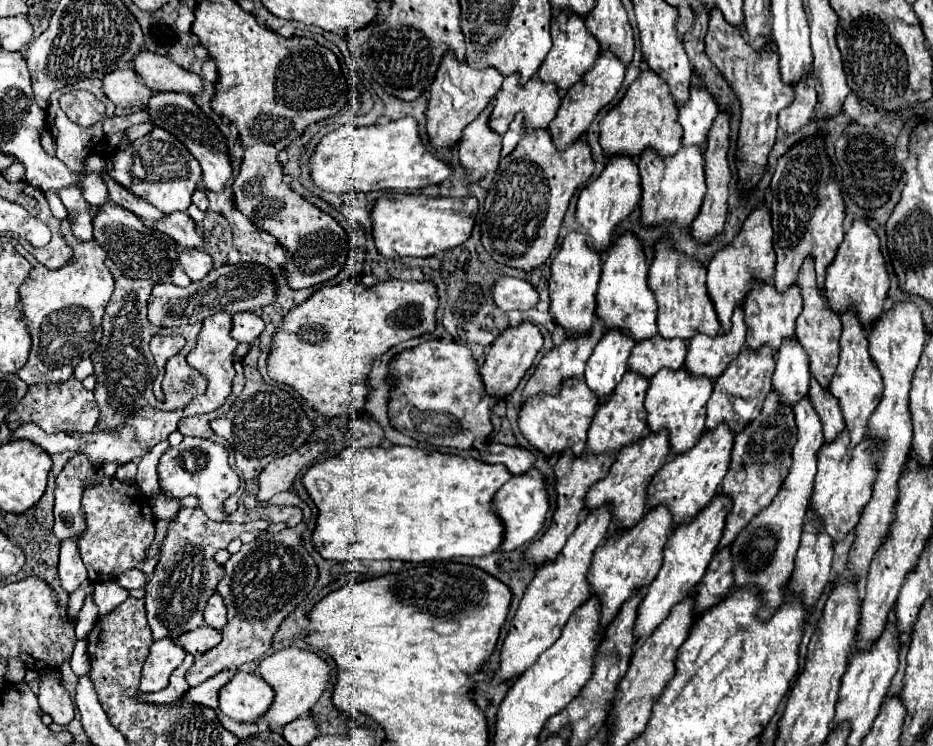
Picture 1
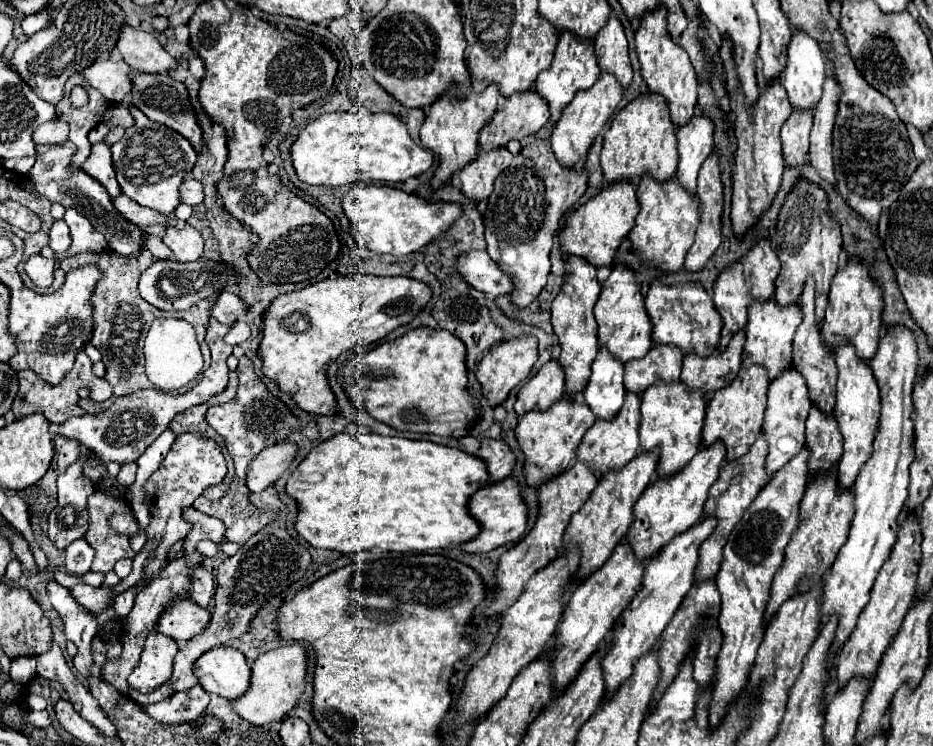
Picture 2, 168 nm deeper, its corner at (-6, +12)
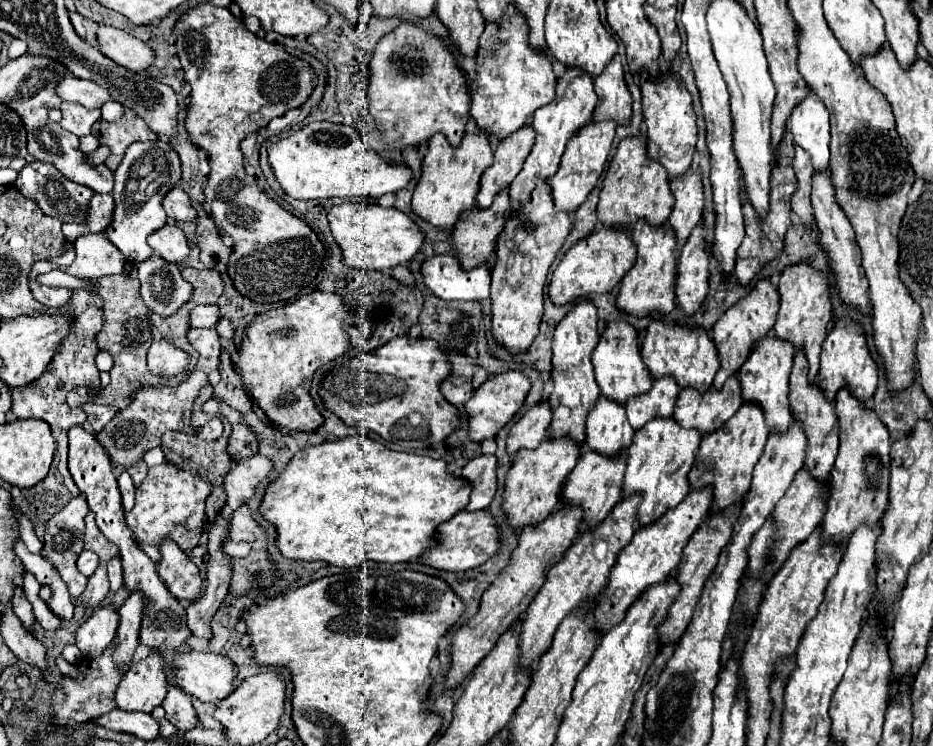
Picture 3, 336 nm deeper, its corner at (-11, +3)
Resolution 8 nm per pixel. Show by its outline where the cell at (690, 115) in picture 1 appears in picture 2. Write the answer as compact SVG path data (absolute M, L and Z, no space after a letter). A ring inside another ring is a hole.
M697 110L697 114L677 130L679 140L679 168L677 178L689 190L695 192L697 174L705 158L713 150L713 120Z

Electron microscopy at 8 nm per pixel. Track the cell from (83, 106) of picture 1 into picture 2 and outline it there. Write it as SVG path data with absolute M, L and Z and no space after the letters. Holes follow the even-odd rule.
M75 86L73 92L71 92L71 104L73 104L75 108L81 108L83 104L87 104L87 100L89 100L87 90L85 90L83 86Z

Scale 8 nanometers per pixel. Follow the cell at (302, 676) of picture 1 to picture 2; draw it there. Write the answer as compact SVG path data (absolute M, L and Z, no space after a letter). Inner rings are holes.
M293 642L293 644L287 644L287 646L279 646L275 650L269 650L269 652L261 654L253 662L251 674L253 674L251 688L239 700L233 700L235 712L241 718L245 718L245 720L249 720L249 722L253 722L257 726L277 722L297 704L297 700L305 692L307 650L299 642Z

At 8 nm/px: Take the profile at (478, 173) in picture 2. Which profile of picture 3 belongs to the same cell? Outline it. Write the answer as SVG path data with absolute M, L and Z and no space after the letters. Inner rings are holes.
M508 189L500 191L488 209L472 209L462 215L452 233L452 251L464 267L484 265L496 251L496 241L506 223Z

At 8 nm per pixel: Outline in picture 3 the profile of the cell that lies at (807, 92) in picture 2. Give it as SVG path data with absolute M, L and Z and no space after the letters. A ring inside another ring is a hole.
M810 91L808 97L794 109L788 119L794 143L802 147L812 161L814 173L828 171L828 141L830 141L830 123L828 109L816 99Z

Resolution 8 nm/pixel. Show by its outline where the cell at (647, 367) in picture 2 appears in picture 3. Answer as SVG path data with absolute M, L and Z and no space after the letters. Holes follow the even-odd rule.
M662 377L652 383L652 389L642 397L634 397L626 405L626 417L632 429L640 429L650 419L656 417L672 417L674 403L678 399L680 387L672 377Z

